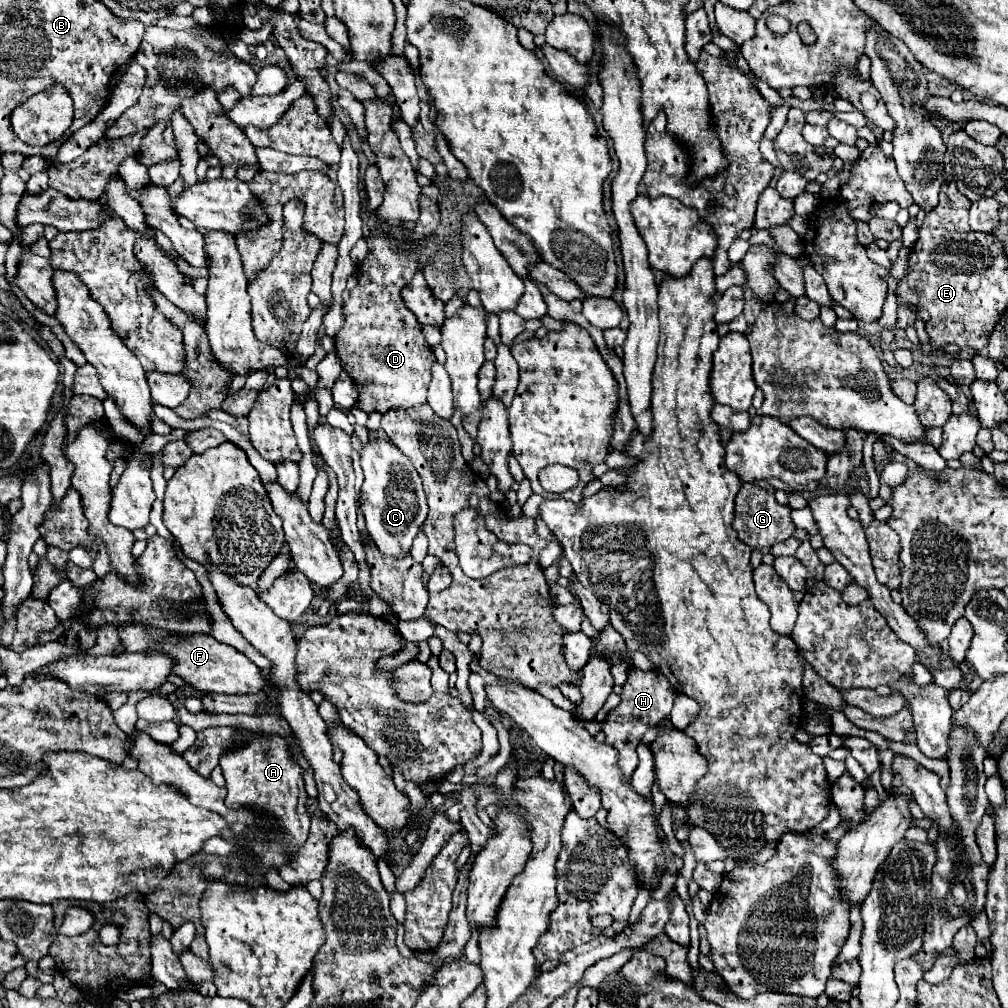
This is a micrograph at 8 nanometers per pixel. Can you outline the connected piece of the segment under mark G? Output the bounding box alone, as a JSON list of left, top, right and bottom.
[734,484,794,550]

